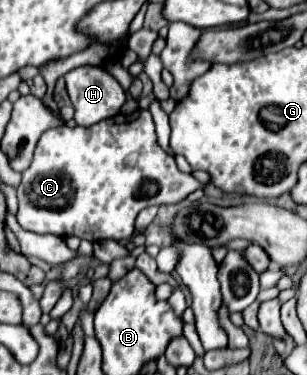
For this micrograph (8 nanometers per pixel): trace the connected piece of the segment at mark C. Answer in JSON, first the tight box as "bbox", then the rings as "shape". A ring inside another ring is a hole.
{"bbox":[17,110,204,240],"shape":[[[135,110],[133,114],[117,114],[113,118],[101,120],[89,128],[55,128],[47,130],[35,150],[33,164],[23,172],[23,180],[17,188],[19,212],[17,222],[37,234],[55,234],[55,236],[77,236],[85,240],[121,240],[133,234],[133,224],[137,214],[149,206],[179,204],[193,190],[203,189],[204,184],[197,182],[191,174],[185,174],[177,168],[175,158],[167,154],[157,144],[155,124],[149,110]]]}

